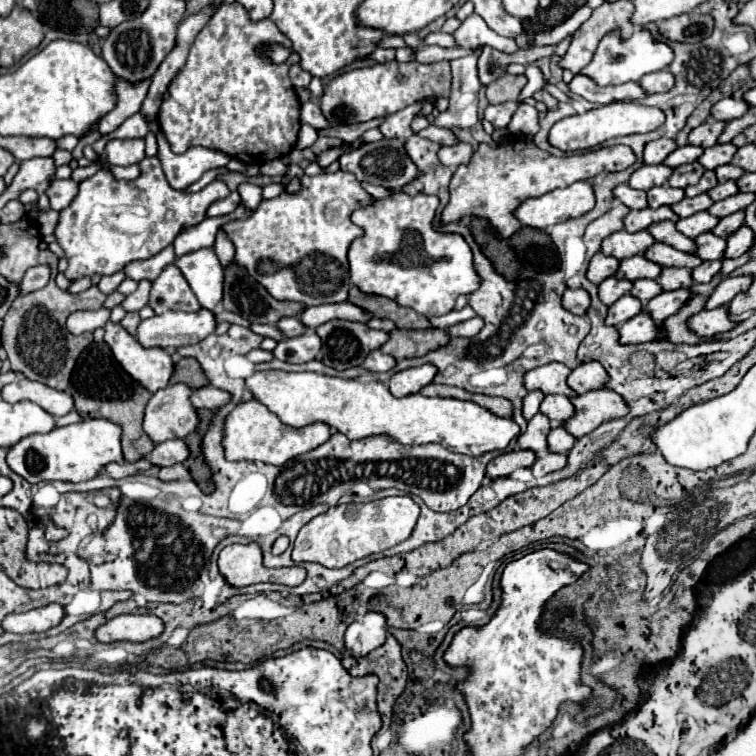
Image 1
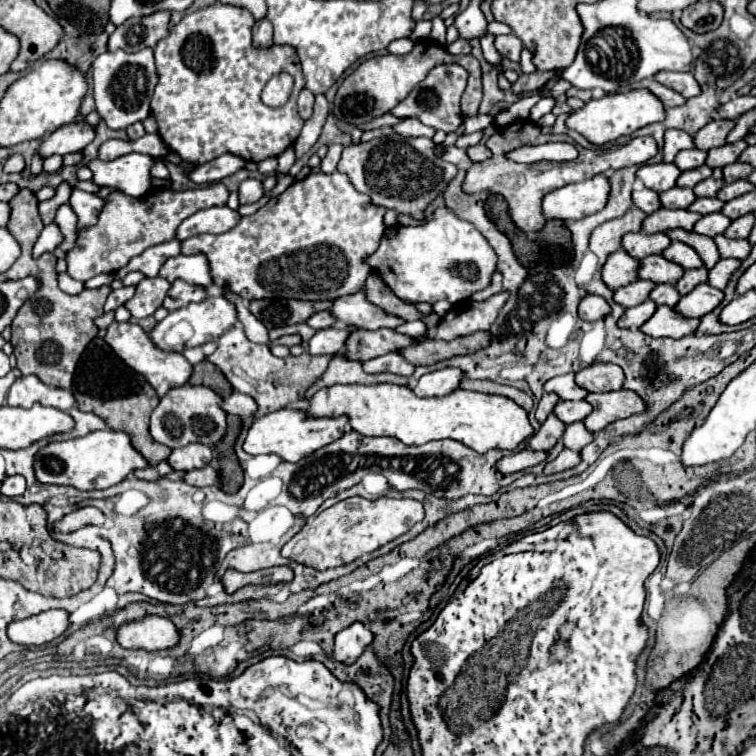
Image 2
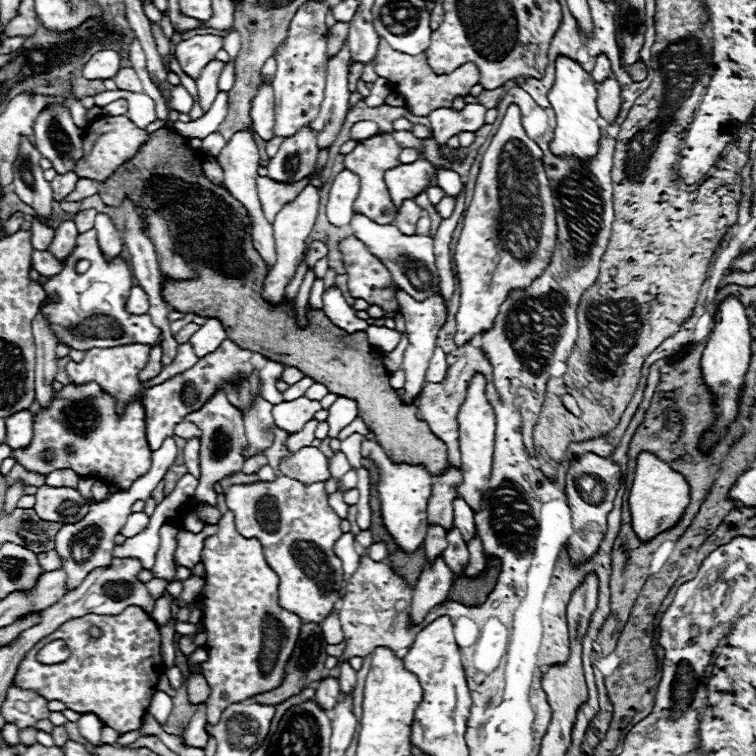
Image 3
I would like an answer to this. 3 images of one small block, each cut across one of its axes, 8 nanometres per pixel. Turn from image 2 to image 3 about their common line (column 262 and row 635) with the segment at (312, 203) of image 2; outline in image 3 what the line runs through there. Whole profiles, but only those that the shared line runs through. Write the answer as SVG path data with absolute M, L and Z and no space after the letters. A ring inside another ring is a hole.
M230 510L222 514L218 522L218 532L204 540L202 564L206 576L204 576L204 588L200 592L202 596L200 602L204 606L202 624L206 632L204 650L208 652L208 660L202 662L200 668L210 686L210 696L206 700L206 722L218 724L220 714L230 704L244 702L256 694L268 692L282 684L286 676L284 668L294 652L302 620L278 604L278 576L266 564L260 542L256 538L244 538L242 534L238 534L234 524L234 514Z

